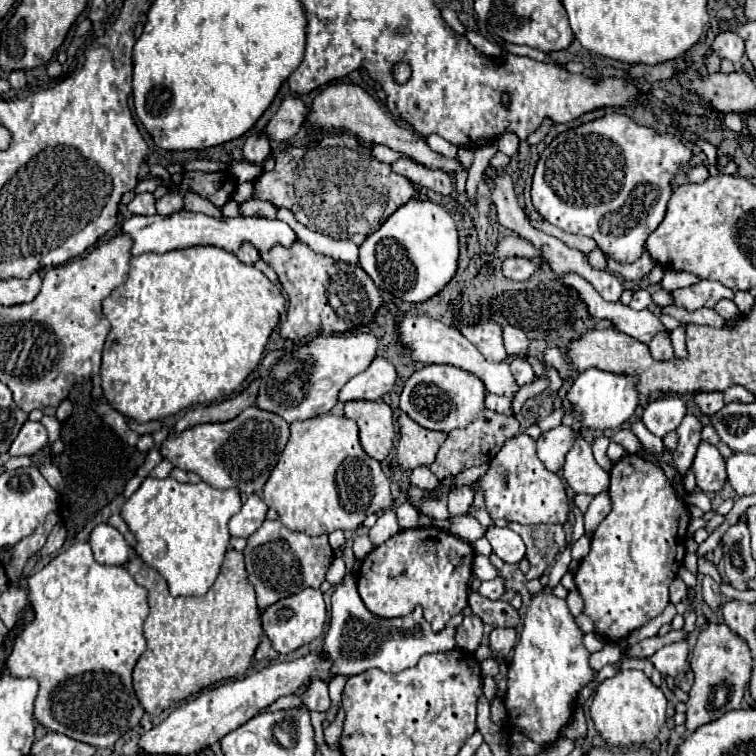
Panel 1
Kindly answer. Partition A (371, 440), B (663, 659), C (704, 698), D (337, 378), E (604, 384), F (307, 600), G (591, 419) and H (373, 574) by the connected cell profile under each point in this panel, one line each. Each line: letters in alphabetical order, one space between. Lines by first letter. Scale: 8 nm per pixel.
A
B
C
D
E G
F
H

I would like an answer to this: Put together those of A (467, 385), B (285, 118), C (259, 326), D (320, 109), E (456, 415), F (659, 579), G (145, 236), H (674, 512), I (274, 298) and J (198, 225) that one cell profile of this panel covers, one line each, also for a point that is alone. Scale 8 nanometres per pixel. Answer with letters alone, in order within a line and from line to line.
A E
B
C I
D
F H
G J

